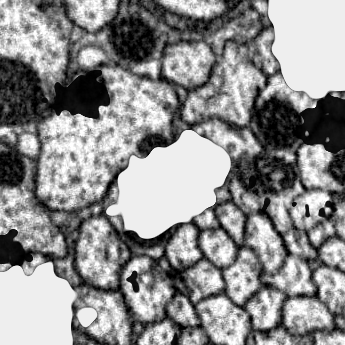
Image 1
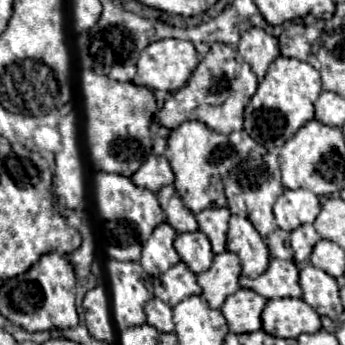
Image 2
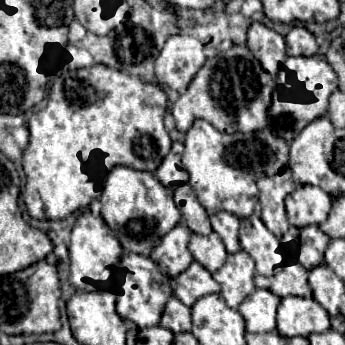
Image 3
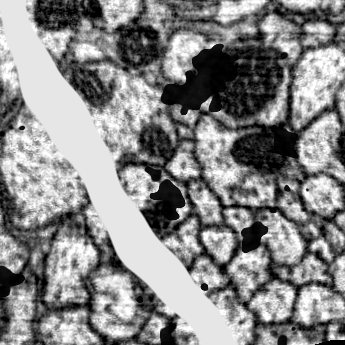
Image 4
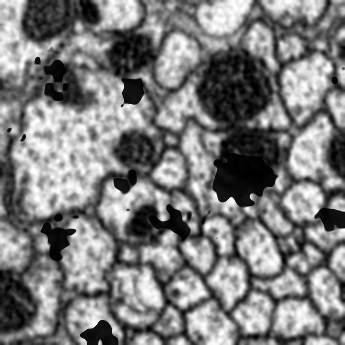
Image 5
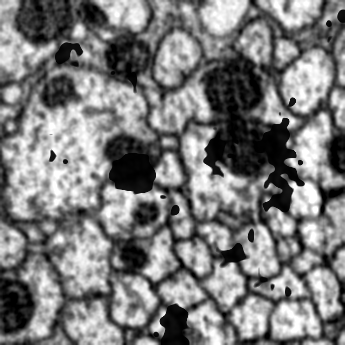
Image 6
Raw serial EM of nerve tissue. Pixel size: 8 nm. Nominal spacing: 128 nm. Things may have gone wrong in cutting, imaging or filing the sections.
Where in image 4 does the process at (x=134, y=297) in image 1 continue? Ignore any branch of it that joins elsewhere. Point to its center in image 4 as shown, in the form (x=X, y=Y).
(x=108, y=324)

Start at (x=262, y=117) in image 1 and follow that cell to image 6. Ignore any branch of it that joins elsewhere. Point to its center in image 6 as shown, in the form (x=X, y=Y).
(x=305, y=85)

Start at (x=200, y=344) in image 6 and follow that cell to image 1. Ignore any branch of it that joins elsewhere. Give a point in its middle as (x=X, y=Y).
(x=227, y=325)

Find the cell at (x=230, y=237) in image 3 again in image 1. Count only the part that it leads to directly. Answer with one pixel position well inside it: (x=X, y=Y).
(x=232, y=220)

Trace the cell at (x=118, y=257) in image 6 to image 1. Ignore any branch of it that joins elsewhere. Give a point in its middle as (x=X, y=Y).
(x=183, y=251)

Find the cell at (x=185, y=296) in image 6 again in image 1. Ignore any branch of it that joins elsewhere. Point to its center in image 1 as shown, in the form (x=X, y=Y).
(x=204, y=279)

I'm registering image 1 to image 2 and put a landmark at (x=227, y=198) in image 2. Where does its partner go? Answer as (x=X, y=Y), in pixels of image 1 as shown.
(x=241, y=196)

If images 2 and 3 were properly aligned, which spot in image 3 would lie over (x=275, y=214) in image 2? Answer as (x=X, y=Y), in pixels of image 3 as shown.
(x=289, y=212)

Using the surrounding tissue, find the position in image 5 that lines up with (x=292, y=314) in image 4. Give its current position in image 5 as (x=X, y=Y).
(x=272, y=326)

